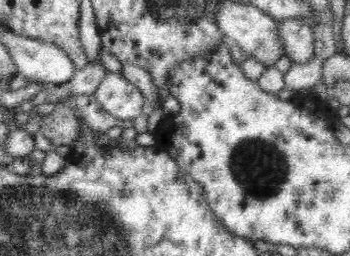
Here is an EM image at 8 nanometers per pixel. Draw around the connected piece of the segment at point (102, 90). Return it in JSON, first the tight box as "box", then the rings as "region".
{"box":[94,73,145,121],"region":[[[119,73],[106,74],[94,97],[104,111],[120,118],[120,121],[134,120],[143,114],[145,99],[142,92]]]}

